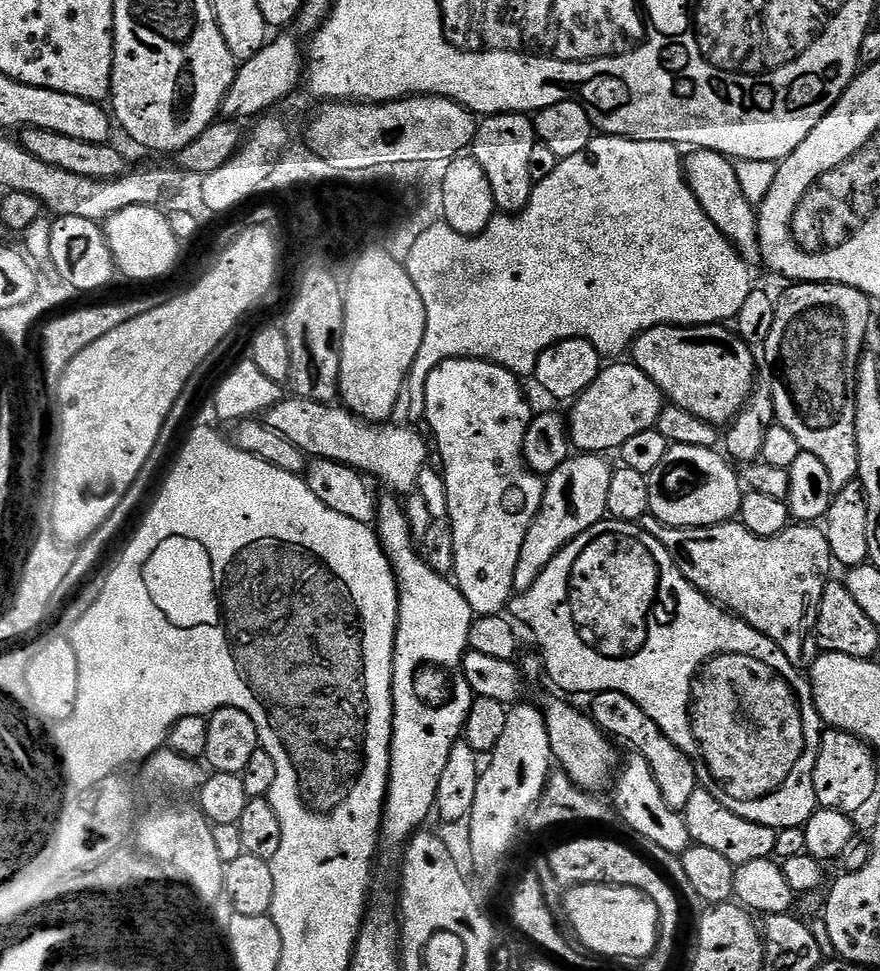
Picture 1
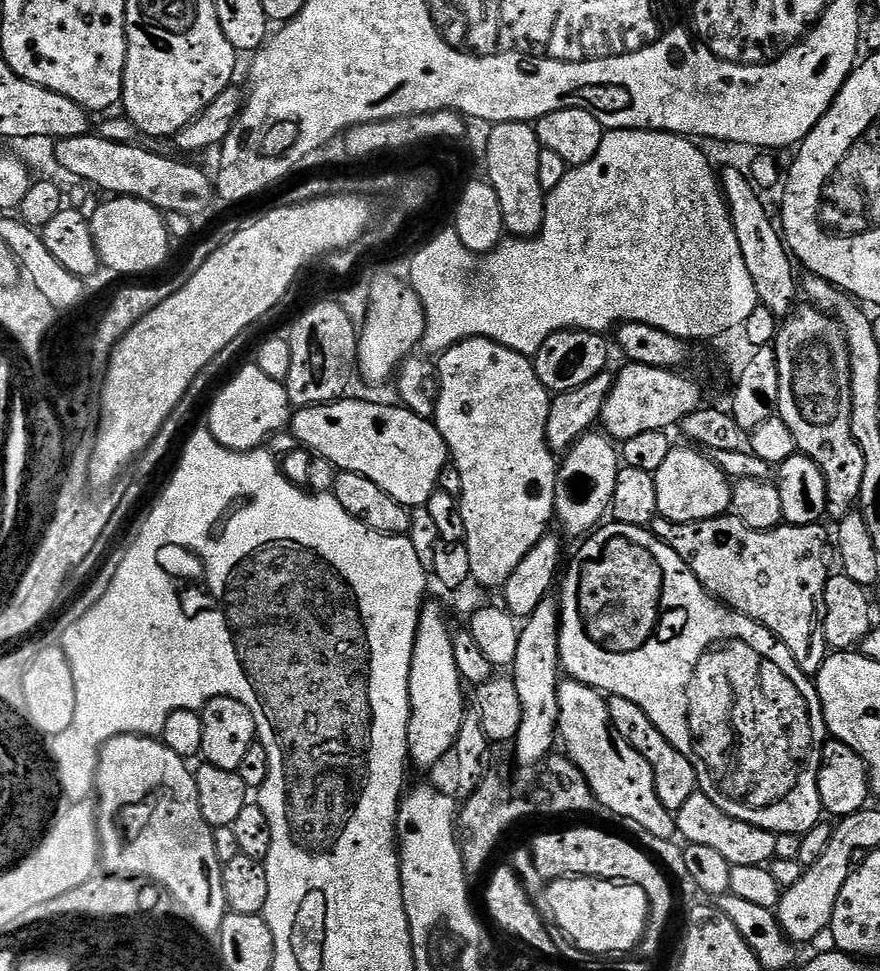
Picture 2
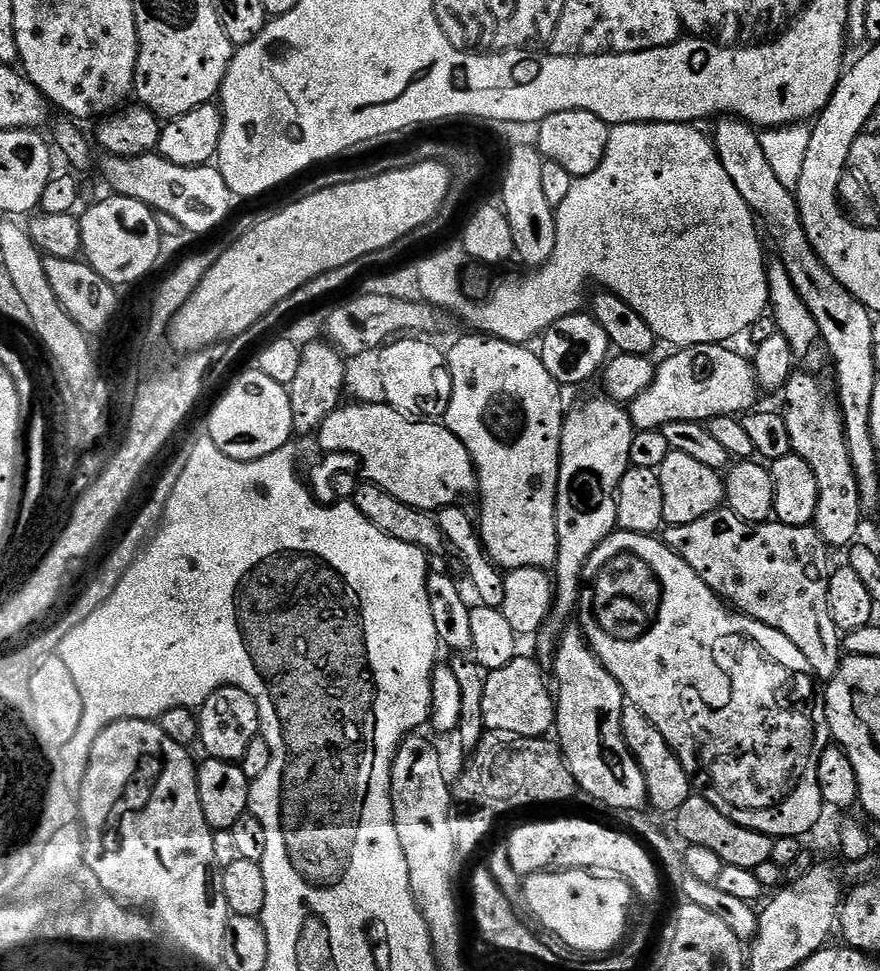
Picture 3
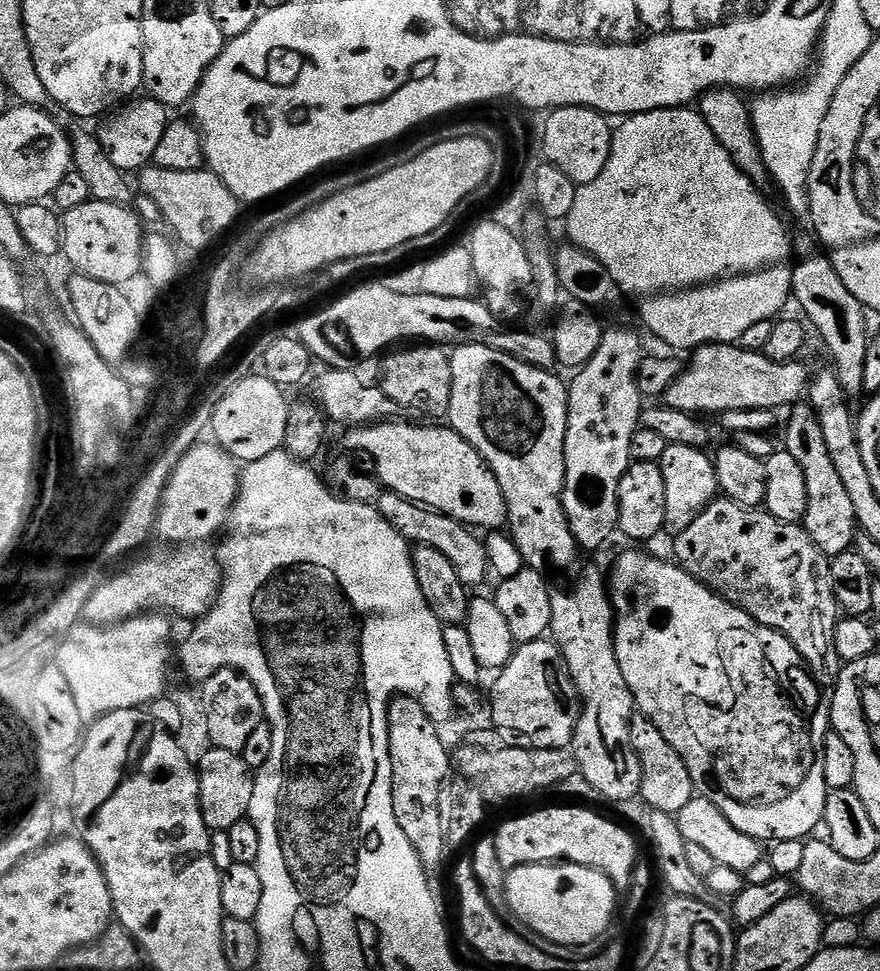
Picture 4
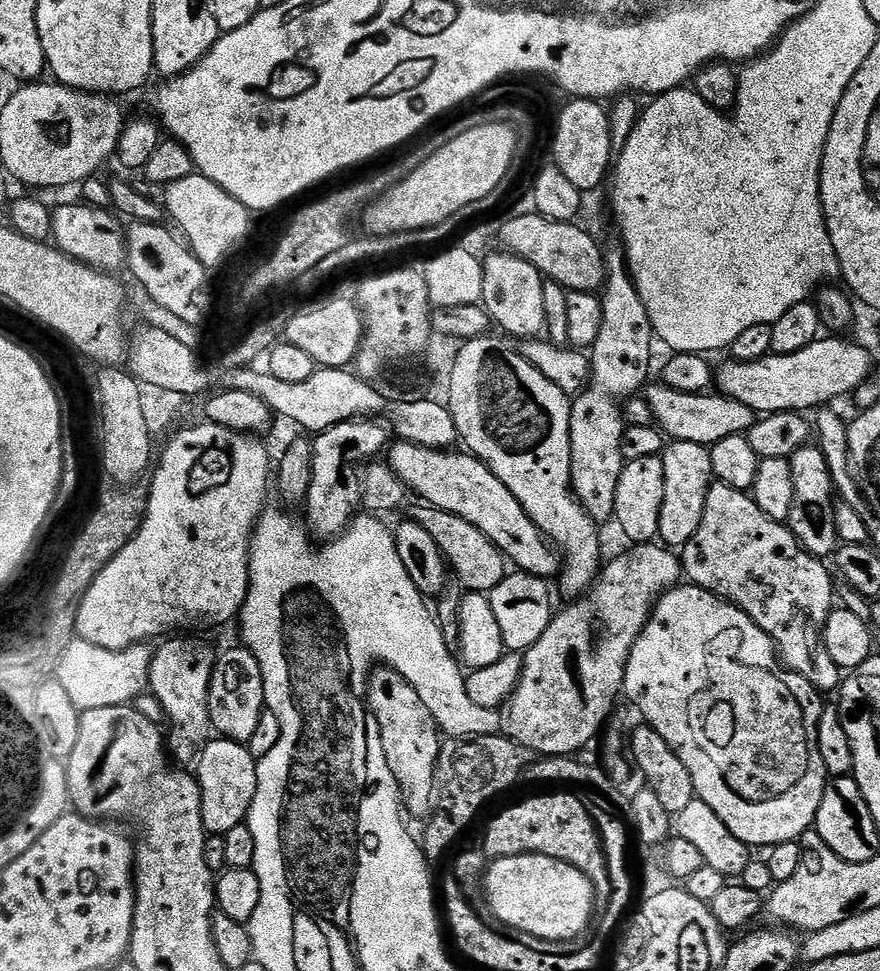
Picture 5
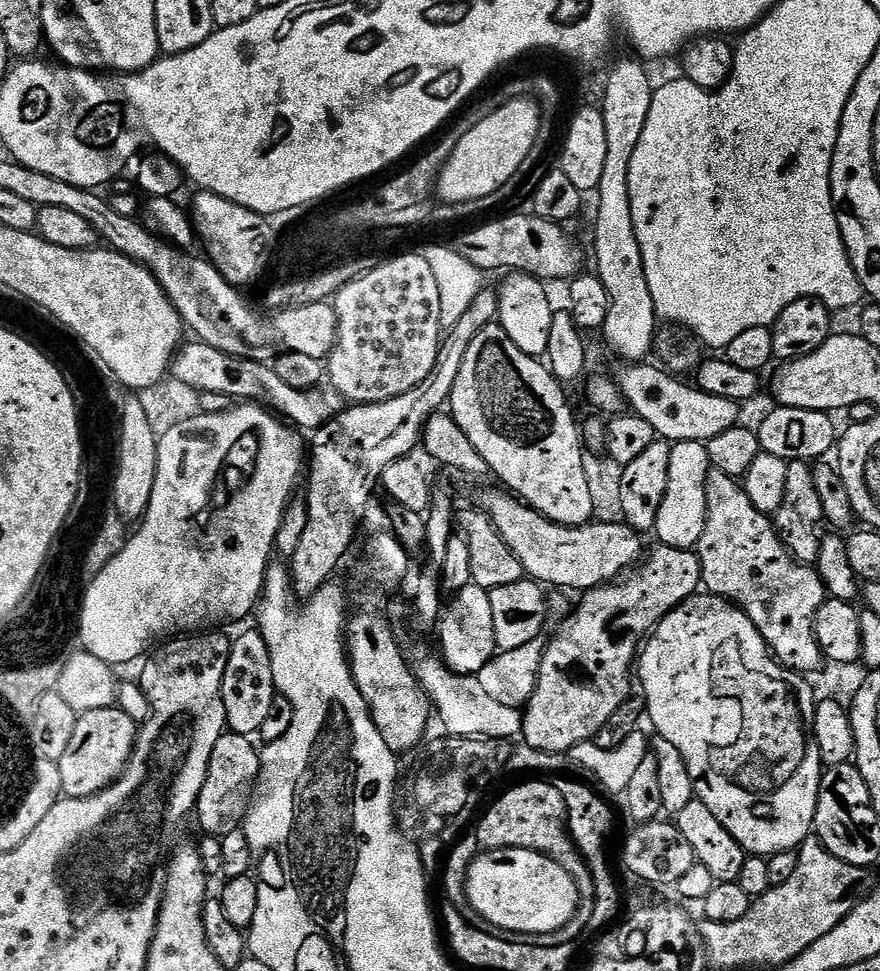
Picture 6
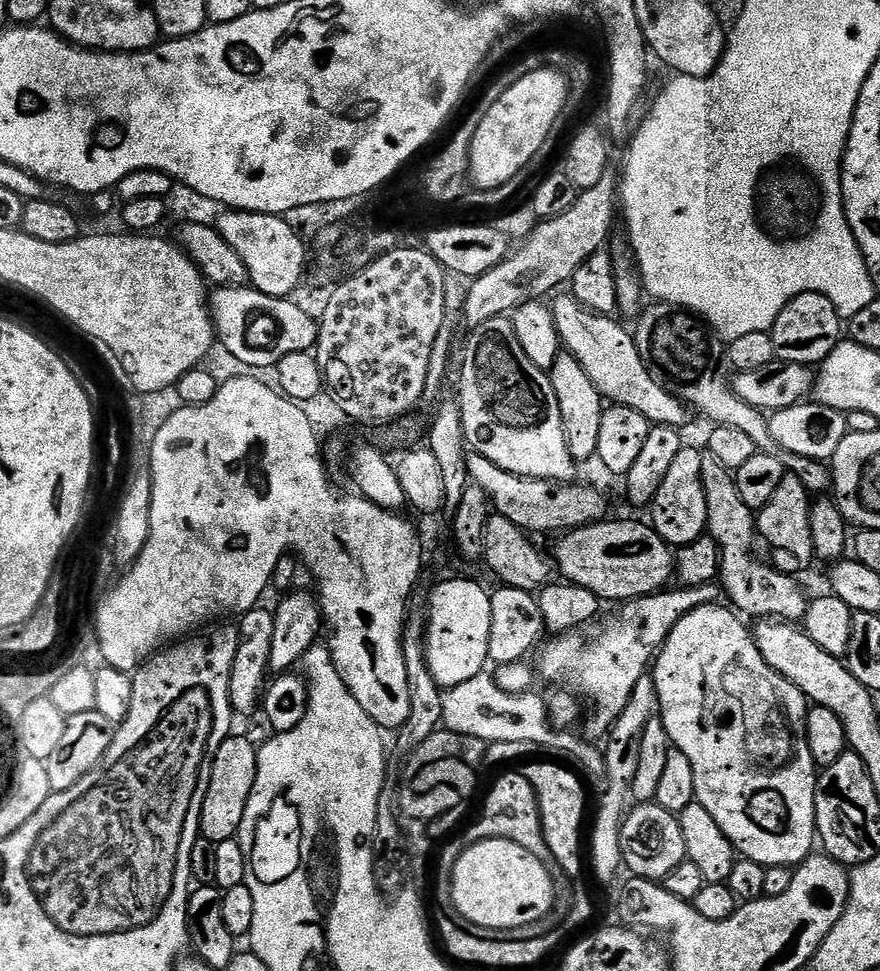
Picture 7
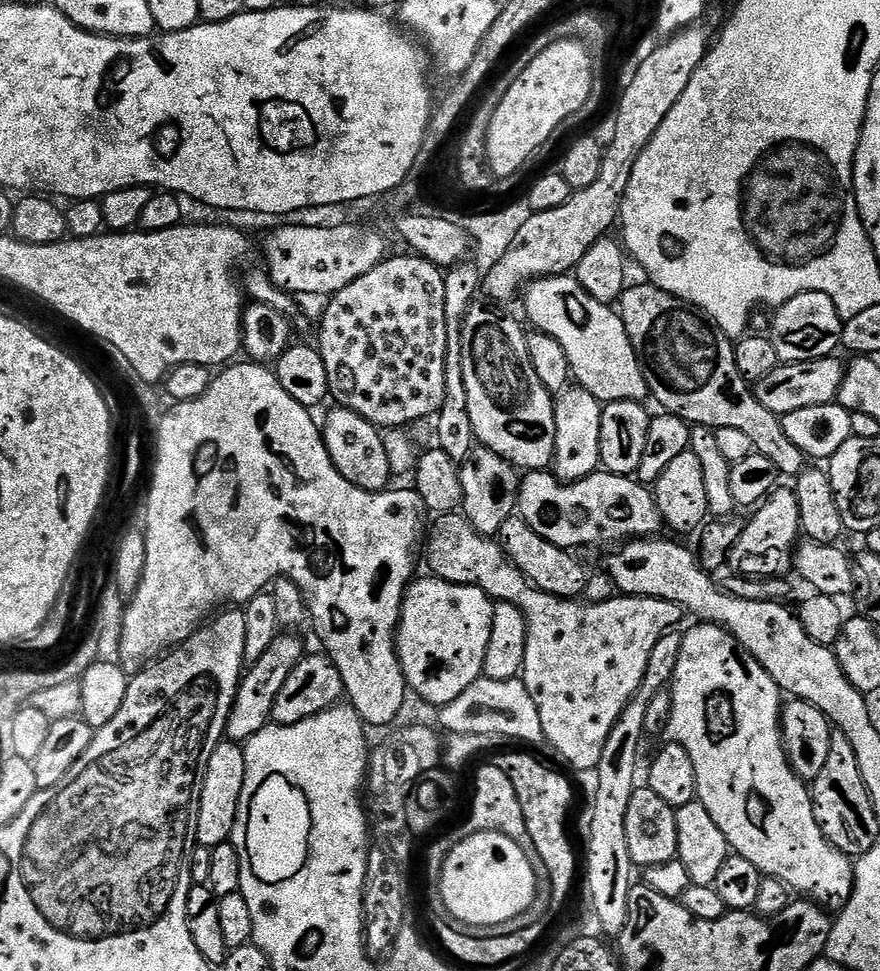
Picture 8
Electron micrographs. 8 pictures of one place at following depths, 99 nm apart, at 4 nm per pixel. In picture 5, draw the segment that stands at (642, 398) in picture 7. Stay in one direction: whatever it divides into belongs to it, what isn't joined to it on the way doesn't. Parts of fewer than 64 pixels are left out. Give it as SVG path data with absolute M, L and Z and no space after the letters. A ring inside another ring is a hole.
M652 382L647 385L646 399L652 411L652 419L665 437L698 442L705 446L722 442L722 438L747 434L758 419L758 413L750 410L750 406L742 406L742 402L732 400L729 396L686 394L678 390L670 390L662 382L656 384Z

